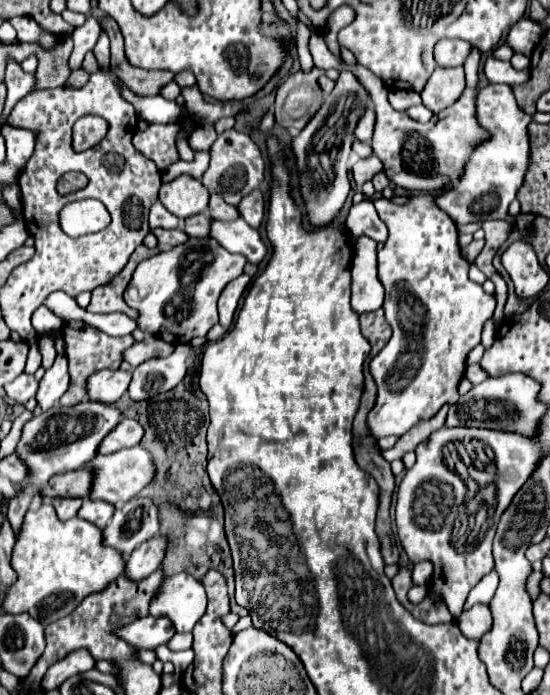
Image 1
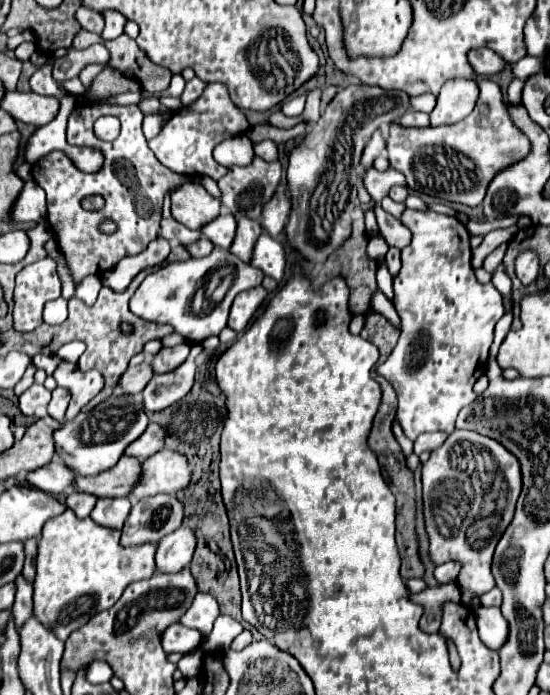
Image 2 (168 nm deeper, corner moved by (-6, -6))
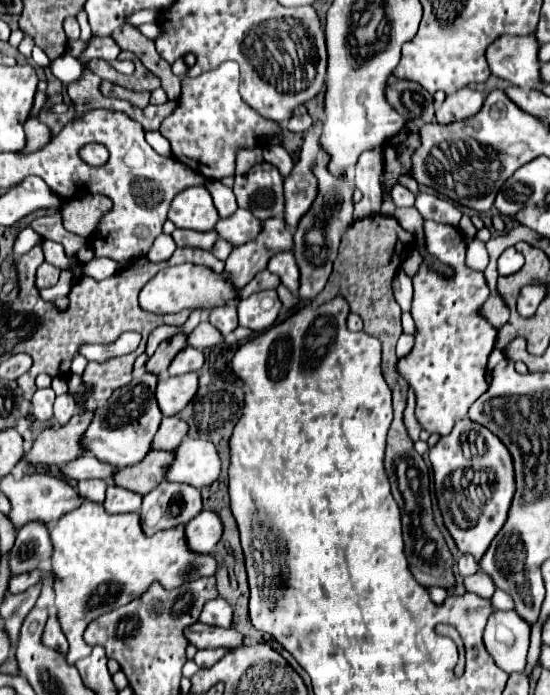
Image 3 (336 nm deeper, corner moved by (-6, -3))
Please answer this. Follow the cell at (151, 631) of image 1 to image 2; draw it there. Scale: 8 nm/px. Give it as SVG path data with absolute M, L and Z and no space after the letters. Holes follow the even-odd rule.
M171 624L161 636L161 644L167 650L167 654L189 654L191 650L197 650L203 644L203 634L197 634L197 630L191 630L181 624Z

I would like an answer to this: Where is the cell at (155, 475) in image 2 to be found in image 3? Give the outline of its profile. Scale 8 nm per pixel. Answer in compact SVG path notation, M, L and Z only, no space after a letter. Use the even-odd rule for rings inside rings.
M183 439L175 449L175 459L165 471L165 481L187 483L201 489L219 479L221 463L213 443L199 439Z

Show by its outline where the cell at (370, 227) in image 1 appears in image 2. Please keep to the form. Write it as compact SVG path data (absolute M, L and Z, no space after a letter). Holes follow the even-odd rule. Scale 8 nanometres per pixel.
M389 248L385 264L389 268L389 274L395 278L397 276L397 270L401 270L401 252L397 248Z

